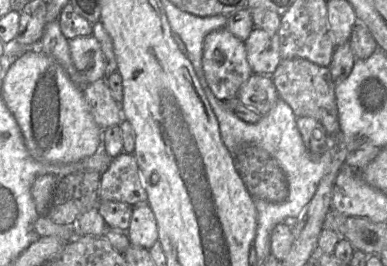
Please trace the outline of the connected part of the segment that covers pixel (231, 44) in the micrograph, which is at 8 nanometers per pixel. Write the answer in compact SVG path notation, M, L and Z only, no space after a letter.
M223 28L209 33L203 43L202 65L206 81L215 97L222 101L235 101L242 85L253 71L247 60L245 42Z

